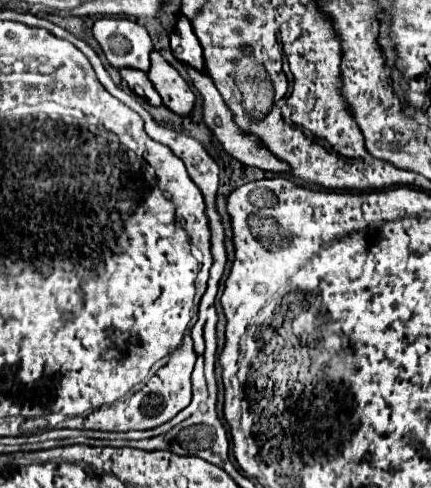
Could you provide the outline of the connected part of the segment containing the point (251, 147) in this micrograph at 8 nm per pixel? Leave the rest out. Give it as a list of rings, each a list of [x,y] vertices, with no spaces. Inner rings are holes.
[[[188,68],[188,74],[190,74],[194,86],[198,88],[198,92],[200,92],[202,98],[204,98],[204,122],[206,122],[206,126],[214,132],[214,136],[218,138],[218,142],[224,146],[224,150],[226,150],[232,158],[236,158],[238,162],[242,162],[242,164],[246,164],[246,166],[254,166],[254,168],[268,170],[268,172],[276,172],[276,174],[282,174],[282,172],[288,174],[288,172],[290,172],[290,170],[286,170],[286,162],[274,158],[274,154],[270,154],[270,152],[266,150],[264,142],[262,142],[258,136],[246,134],[246,132],[242,132],[242,130],[234,124],[234,114],[230,112],[230,108],[226,106],[226,102],[222,102],[222,94],[218,94],[214,82],[212,82],[208,76],[204,76],[204,74],[200,74],[200,72],[192,70],[192,68]]]

